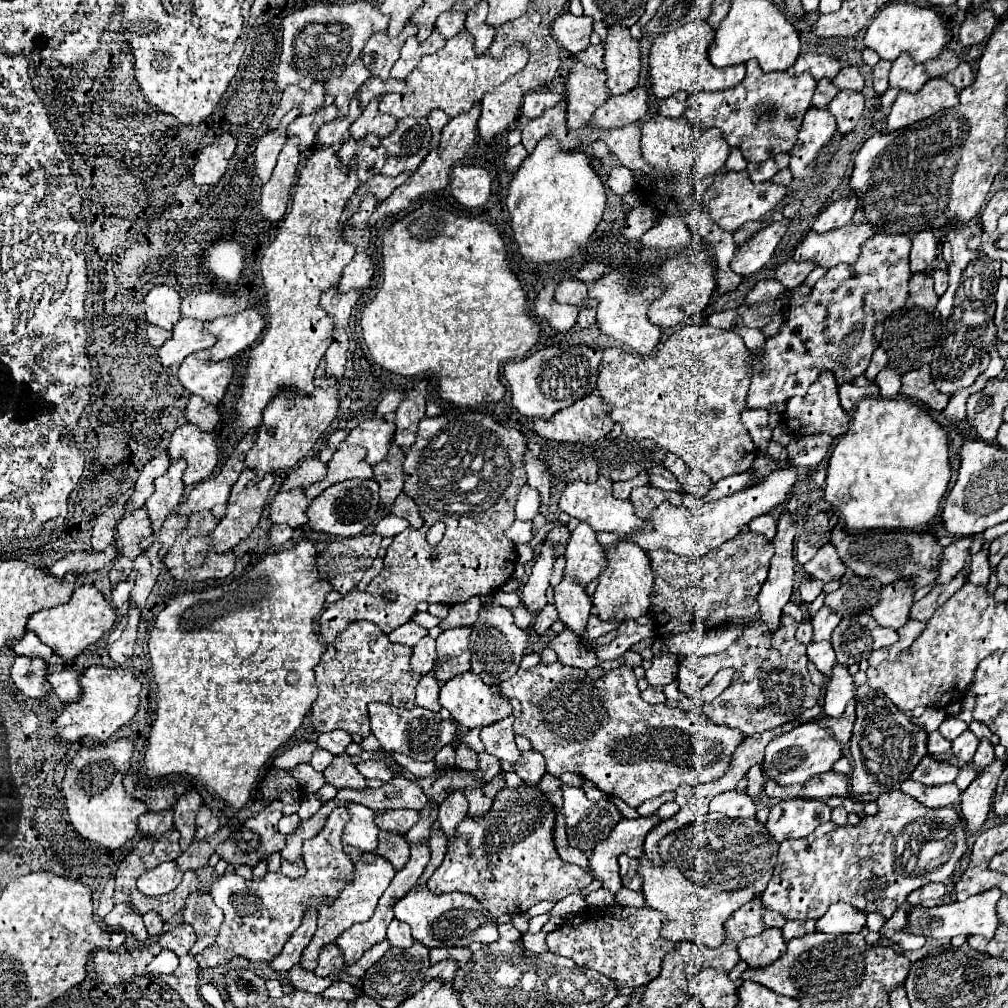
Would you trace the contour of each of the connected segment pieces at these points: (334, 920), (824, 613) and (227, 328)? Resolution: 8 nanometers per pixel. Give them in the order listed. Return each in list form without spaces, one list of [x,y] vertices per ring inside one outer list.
[[[364,854],[360,862],[354,864],[356,866],[356,876],[354,876],[354,882],[350,882],[346,886],[346,890],[342,890],[340,898],[332,904],[332,906],[326,906],[322,904],[320,908],[320,914],[318,914],[318,930],[310,942],[310,946],[302,952],[302,958],[300,958],[300,966],[314,972],[314,968],[318,966],[318,954],[320,954],[320,948],[322,946],[328,946],[332,944],[344,930],[348,930],[352,924],[356,922],[366,922],[372,918],[374,910],[376,910],[376,904],[382,896],[382,892],[390,886],[396,870],[390,866],[390,862],[386,862],[382,856],[378,854]]]
[[[822,606],[814,616],[812,616],[812,626],[814,626],[814,642],[830,640],[830,634],[840,622],[840,614],[830,610],[828,606]]]
[[[254,308],[214,320],[208,328],[210,334],[218,336],[218,342],[210,348],[212,360],[214,362],[226,360],[236,356],[240,350],[250,348],[262,334],[262,330],[264,330],[264,316]]]

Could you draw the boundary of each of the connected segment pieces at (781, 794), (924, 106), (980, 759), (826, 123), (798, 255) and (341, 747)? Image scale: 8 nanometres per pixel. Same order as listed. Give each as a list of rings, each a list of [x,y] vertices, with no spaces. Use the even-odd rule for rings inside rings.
[[[824,772],[810,778],[802,786],[778,786],[772,778],[766,782],[766,794],[770,798],[786,800],[792,798],[830,798],[830,796],[844,796],[850,798],[848,792],[848,778],[836,772]]]
[[[932,78],[914,94],[906,90],[898,94],[886,118],[886,130],[894,132],[900,128],[906,128],[914,122],[930,118],[938,110],[956,106],[956,104],[958,104],[956,88],[944,78]]]
[[[984,738],[984,740],[980,742],[976,754],[974,754],[974,766],[976,766],[978,770],[982,770],[982,768],[986,768],[990,762],[994,762],[994,746],[990,744],[990,740]]]
[[[810,108],[798,130],[794,148],[790,150],[790,170],[794,178],[808,178],[814,170],[814,158],[836,132],[836,120],[828,110]]]
[[[846,224],[838,230],[824,234],[808,232],[804,242],[794,250],[794,260],[814,260],[822,268],[832,268],[836,264],[854,264],[858,260],[862,244],[876,234],[878,226]]]
[[[334,730],[334,732],[324,732],[318,736],[318,746],[332,752],[332,754],[342,754],[346,750],[346,746],[352,742],[352,736],[342,732],[342,730]]]

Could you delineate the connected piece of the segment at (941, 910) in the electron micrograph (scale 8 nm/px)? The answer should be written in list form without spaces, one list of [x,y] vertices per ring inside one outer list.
[[[990,888],[986,892],[974,894],[964,902],[952,902],[952,904],[942,904],[936,908],[916,908],[912,912],[908,912],[906,918],[906,930],[912,934],[922,934],[926,938],[942,938],[942,940],[950,940],[958,934],[980,934],[984,938],[992,938],[996,928],[998,928],[998,916],[996,916],[996,904],[1000,900],[1000,890],[998,888]]]

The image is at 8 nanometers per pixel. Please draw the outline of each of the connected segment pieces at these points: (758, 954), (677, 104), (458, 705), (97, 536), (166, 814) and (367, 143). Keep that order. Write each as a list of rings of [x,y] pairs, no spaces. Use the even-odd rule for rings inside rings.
[[[766,928],[762,934],[742,940],[738,946],[738,952],[740,952],[740,958],[748,962],[750,968],[768,966],[786,952],[782,930]]]
[[[676,92],[674,96],[662,100],[658,112],[660,112],[662,116],[668,116],[668,118],[680,118],[680,116],[684,114],[686,100],[688,100],[688,94],[686,94],[686,92]]]
[[[464,672],[464,674],[458,674],[454,680],[444,682],[440,688],[438,700],[440,700],[440,706],[446,708],[458,724],[462,724],[464,728],[470,728],[470,730],[486,726],[486,724],[494,724],[512,714],[510,702],[504,700],[502,696],[498,696],[494,692],[494,688],[486,686],[482,682],[482,678],[478,678],[478,674],[474,674],[474,672]]]
[[[120,496],[118,502],[114,502],[110,508],[106,508],[94,528],[92,528],[92,546],[94,550],[104,550],[108,544],[114,542],[114,530],[116,530],[116,524],[120,522],[120,518],[124,516],[124,504],[128,502],[128,498]]]
[[[172,808],[162,810],[162,812],[146,812],[140,816],[140,824],[138,830],[144,836],[162,836],[164,832],[168,832],[170,828],[174,828],[174,820],[172,820]]]
[[[370,134],[364,140],[346,140],[342,150],[338,152],[338,158],[346,164],[352,166],[352,160],[358,162],[356,166],[356,174],[360,178],[360,184],[364,184],[366,180],[370,180],[374,174],[380,174],[388,154],[386,148],[380,144],[380,138]]]

